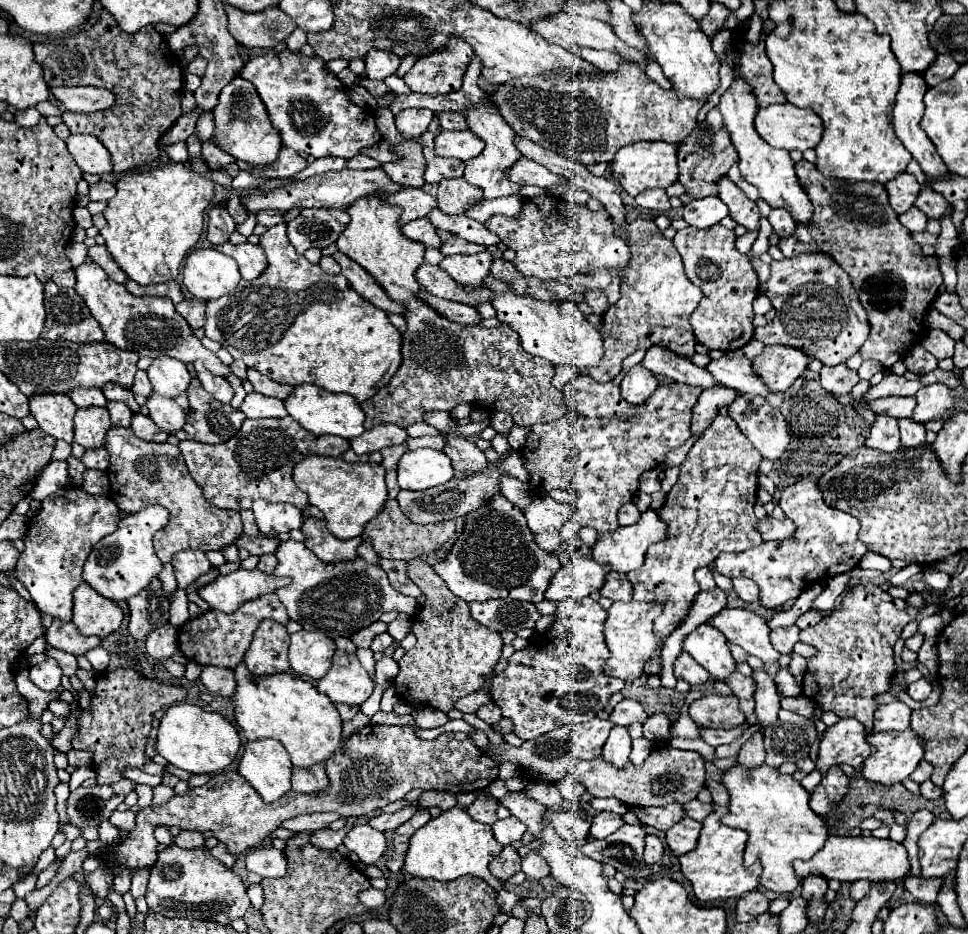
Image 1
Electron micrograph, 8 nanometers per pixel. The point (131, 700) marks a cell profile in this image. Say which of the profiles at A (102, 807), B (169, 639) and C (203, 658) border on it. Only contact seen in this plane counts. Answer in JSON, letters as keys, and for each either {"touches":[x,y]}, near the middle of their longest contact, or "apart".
{"A":{"touches":[111,782]},"B":"apart","C":"apart"}

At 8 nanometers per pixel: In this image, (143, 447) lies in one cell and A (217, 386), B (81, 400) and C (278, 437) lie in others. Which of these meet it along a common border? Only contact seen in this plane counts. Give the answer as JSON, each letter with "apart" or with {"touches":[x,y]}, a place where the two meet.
{"A":"apart","B":"apart","C":{"touches":[199,484]}}

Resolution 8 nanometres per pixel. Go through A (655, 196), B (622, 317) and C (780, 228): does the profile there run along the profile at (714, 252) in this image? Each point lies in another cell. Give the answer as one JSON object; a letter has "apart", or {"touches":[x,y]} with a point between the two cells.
{"A":"apart","B":{"touches":[693,283]},"C":"apart"}

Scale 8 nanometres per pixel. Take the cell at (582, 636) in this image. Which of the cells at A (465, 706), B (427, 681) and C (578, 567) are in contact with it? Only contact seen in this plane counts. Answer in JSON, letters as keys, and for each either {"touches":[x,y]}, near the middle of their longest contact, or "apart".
{"A":{"touches":[488,694]},"B":{"touches":[488,680]},"C":{"touches":[573,598]}}

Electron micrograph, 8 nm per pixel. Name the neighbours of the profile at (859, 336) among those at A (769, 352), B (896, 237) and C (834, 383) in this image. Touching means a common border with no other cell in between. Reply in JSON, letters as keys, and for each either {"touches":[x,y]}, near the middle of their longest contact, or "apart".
{"A":{"touches":[791,347]},"B":{"touches":[851,283]},"C":{"touches":[834,365]}}

